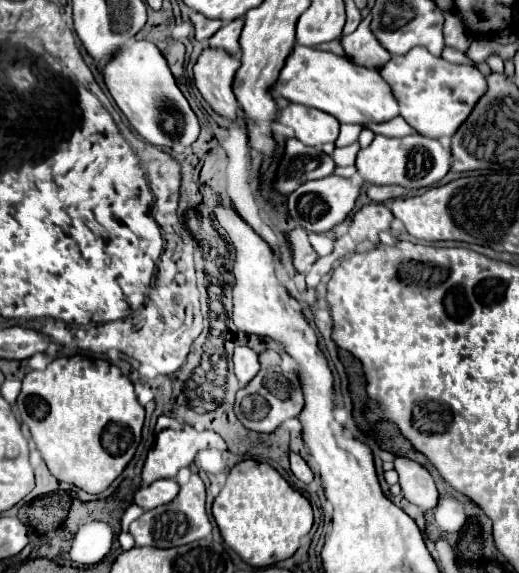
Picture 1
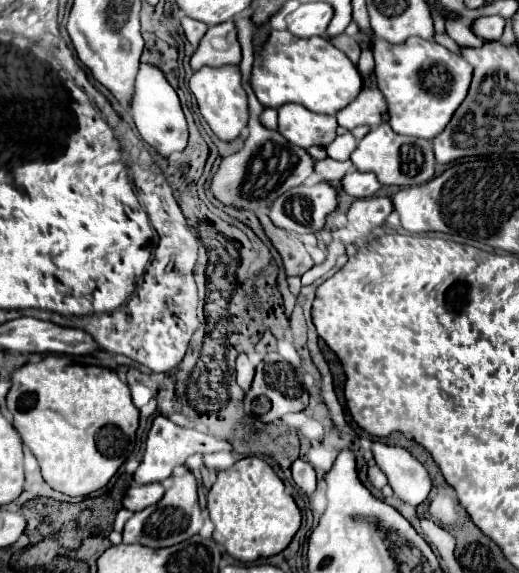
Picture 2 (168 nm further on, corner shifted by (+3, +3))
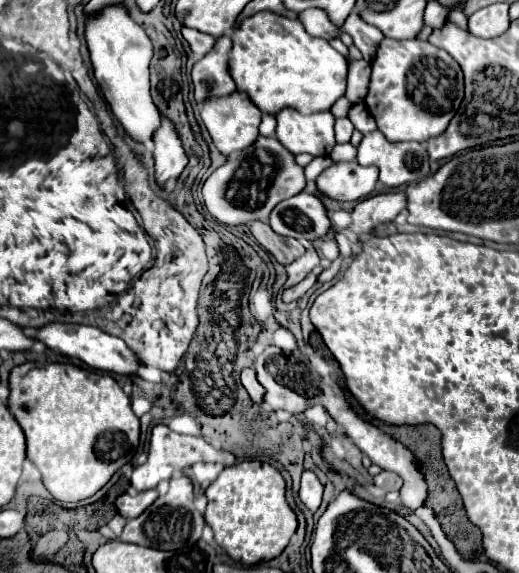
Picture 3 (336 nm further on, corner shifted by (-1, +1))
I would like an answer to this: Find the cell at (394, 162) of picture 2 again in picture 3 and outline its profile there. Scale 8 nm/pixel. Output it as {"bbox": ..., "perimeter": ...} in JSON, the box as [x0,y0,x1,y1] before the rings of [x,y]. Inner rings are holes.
{"bbox":[356,131,430,187],"perimeter":[[[380,131],[364,135],[362,143],[358,145],[358,157],[356,161],[360,165],[376,165],[380,169],[380,181],[386,187],[400,187],[406,183],[422,181],[430,175],[430,159],[424,143],[392,143],[388,141]]]}

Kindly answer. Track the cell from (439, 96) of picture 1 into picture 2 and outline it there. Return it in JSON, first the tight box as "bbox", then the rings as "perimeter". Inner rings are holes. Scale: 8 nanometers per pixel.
{"bbox":[372,37,472,139],"perimeter":[[[408,37],[408,41],[400,45],[374,39],[372,51],[376,61],[376,83],[388,103],[388,123],[394,133],[420,139],[434,139],[436,133],[442,133],[468,93],[472,79],[472,67],[468,61],[436,41],[420,37]]]}

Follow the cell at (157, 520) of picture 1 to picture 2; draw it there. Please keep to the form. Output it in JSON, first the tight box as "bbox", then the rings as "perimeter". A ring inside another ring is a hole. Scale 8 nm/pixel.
{"bbox":[122,469,202,547],"perimeter":[[[176,469],[172,477],[174,477],[174,485],[164,493],[164,497],[156,505],[150,505],[148,509],[134,513],[126,521],[122,533],[124,543],[140,543],[146,547],[170,547],[186,541],[188,537],[200,531],[202,515],[198,507],[198,485],[194,475],[186,469]]]}

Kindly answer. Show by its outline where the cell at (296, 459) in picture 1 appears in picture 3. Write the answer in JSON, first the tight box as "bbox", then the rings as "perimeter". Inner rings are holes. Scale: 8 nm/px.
{"bbox":[300,469,322,509],"perimeter":[[[306,469],[302,473],[302,483],[300,483],[300,499],[308,509],[318,509],[320,499],[322,499],[322,483],[314,475],[314,471]]]}

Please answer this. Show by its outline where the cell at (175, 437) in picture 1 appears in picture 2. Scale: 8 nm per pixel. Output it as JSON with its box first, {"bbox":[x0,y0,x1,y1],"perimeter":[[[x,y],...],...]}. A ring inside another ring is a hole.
{"bbox":[134,415,232,485],"perimeter":[[[158,415],[154,421],[152,421],[152,427],[148,431],[148,439],[146,439],[146,451],[144,451],[144,459],[140,463],[140,467],[136,469],[134,473],[134,481],[138,485],[148,485],[148,483],[160,483],[164,479],[168,479],[172,475],[172,469],[178,467],[178,465],[184,465],[184,461],[190,457],[190,455],[196,455],[196,453],[216,453],[216,451],[232,451],[230,443],[228,441],[220,441],[212,435],[206,435],[206,433],[200,433],[196,429],[186,429],[186,427],[180,427],[176,423],[172,423],[168,417],[162,417]]]}

